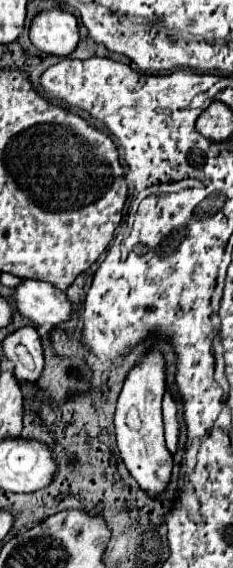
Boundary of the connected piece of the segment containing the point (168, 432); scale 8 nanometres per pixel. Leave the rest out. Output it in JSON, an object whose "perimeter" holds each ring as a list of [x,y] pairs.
{"perimeter":[[[165,390],[163,394],[163,424],[165,424],[165,442],[167,442],[167,450],[171,454],[177,452],[177,444],[179,444],[179,420],[177,420],[177,404],[175,398],[171,394],[171,390]]]}

